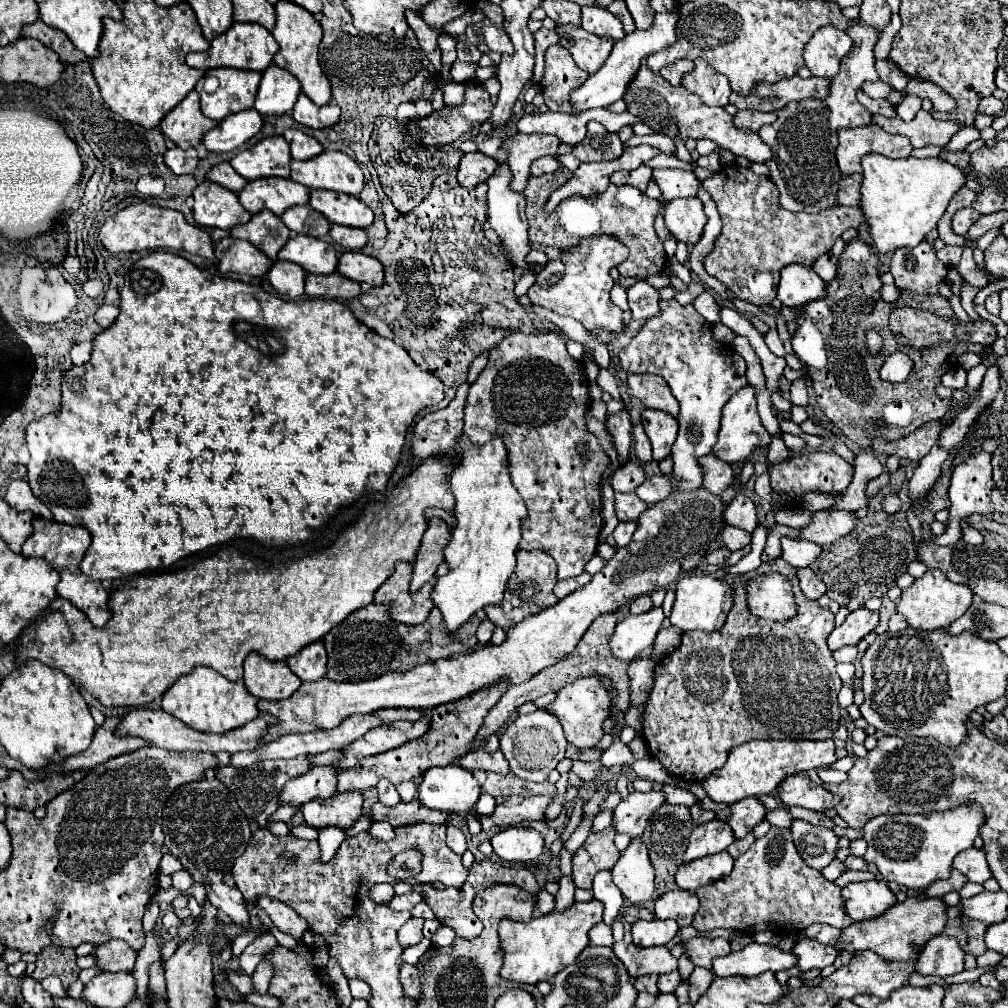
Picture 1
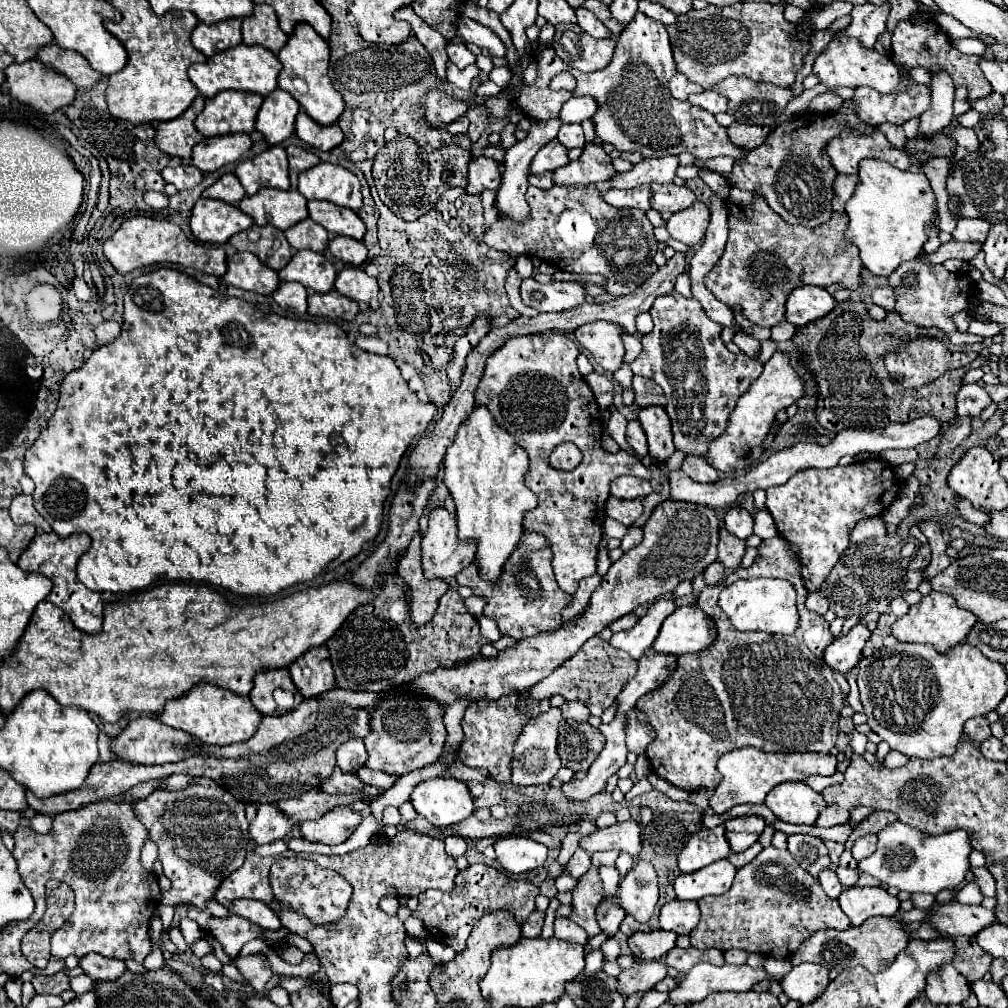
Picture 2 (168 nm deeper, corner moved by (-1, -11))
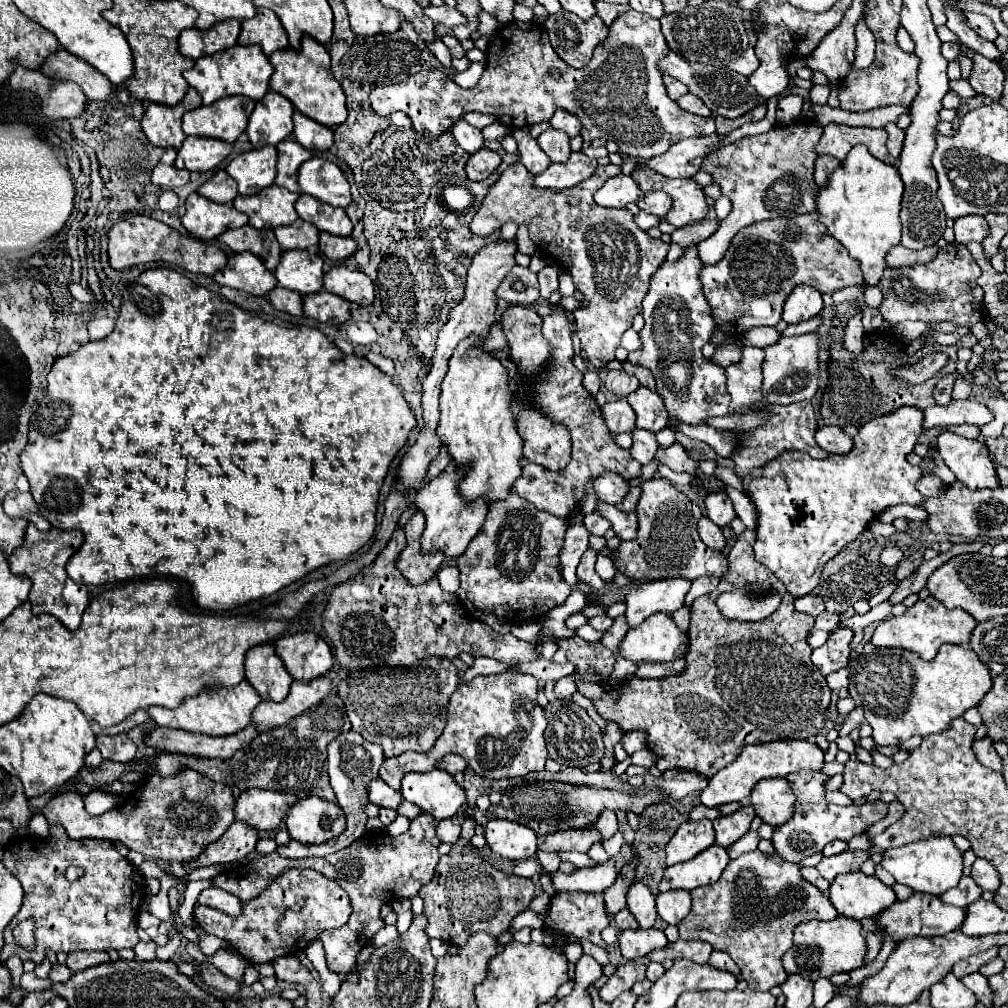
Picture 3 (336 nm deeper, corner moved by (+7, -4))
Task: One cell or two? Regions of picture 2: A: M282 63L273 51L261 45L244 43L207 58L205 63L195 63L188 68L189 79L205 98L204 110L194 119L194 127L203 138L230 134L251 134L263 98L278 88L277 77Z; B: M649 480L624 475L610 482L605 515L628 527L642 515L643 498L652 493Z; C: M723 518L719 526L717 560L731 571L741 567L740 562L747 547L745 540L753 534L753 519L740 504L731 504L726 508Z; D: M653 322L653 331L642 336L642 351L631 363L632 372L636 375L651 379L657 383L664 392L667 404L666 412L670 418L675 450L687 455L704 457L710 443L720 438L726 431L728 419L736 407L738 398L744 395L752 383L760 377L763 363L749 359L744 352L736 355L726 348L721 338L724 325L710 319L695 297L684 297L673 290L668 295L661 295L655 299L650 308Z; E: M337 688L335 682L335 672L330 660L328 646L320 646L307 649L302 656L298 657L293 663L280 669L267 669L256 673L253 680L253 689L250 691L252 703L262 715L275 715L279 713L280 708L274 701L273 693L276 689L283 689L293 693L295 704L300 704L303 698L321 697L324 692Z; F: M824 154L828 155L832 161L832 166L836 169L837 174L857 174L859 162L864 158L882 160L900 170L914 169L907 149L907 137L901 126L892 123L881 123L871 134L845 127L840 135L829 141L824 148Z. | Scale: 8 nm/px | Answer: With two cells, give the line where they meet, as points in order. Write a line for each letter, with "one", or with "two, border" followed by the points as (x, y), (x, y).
A: two, border (263, 97), (260, 94), (245, 90), (222, 90), (205, 100)
B: two, border (609, 497), (612, 496), (623, 500), (637, 496), (642, 498)
C: two, border (720, 524), (729, 532), (744, 540)
D: one
E: two, border (287, 668), (293, 685), (303, 697)
F: two, border (876, 129), (897, 149), (908, 154)

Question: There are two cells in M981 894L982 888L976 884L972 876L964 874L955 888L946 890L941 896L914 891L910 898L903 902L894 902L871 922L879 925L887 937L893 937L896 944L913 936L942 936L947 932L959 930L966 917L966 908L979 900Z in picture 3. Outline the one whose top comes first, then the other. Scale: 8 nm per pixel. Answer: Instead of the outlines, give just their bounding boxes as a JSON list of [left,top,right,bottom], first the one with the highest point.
[[939,875,982,908],[872,891,966,943]]

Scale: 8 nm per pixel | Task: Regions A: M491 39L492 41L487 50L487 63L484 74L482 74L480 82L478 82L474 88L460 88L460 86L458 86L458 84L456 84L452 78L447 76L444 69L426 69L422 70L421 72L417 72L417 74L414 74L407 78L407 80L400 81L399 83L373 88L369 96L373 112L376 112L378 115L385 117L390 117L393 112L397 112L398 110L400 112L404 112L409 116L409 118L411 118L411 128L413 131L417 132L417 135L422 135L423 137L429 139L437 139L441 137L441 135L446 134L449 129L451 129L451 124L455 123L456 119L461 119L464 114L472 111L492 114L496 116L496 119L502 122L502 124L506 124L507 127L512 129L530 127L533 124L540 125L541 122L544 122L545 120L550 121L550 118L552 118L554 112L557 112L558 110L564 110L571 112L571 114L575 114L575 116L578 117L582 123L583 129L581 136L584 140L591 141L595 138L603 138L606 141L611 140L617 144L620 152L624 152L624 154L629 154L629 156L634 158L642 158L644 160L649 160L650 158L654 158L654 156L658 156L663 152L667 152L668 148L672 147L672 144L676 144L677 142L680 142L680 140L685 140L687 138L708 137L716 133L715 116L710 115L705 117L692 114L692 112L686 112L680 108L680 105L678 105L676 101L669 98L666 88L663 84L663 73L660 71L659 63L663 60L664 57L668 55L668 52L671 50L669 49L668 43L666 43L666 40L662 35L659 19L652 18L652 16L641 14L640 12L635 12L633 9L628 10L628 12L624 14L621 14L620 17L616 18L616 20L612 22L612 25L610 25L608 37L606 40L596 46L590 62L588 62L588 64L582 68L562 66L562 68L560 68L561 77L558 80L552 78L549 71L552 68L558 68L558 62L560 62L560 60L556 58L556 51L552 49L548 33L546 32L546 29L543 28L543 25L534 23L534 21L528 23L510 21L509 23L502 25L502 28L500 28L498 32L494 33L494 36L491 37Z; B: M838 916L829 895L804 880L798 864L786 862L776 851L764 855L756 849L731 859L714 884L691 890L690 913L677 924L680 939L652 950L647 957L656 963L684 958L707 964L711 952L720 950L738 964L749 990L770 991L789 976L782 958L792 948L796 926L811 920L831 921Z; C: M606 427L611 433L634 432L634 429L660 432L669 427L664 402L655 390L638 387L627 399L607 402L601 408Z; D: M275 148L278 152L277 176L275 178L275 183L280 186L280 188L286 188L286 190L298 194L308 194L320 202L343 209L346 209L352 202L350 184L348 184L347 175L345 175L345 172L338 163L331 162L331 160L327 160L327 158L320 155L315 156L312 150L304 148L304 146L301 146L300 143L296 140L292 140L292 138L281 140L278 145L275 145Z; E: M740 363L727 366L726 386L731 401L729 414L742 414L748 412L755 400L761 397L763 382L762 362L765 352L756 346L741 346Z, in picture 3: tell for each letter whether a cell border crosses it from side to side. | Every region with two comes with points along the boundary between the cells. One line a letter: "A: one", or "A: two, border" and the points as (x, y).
A: one
B: two, border (680, 939), (707, 941), (713, 949)
C: two, border (627, 399), (627, 403), (635, 415), (634, 424), (636, 427)
D: two, border (314, 156), (304, 161), (297, 169), (296, 181), (301, 192)
E: one

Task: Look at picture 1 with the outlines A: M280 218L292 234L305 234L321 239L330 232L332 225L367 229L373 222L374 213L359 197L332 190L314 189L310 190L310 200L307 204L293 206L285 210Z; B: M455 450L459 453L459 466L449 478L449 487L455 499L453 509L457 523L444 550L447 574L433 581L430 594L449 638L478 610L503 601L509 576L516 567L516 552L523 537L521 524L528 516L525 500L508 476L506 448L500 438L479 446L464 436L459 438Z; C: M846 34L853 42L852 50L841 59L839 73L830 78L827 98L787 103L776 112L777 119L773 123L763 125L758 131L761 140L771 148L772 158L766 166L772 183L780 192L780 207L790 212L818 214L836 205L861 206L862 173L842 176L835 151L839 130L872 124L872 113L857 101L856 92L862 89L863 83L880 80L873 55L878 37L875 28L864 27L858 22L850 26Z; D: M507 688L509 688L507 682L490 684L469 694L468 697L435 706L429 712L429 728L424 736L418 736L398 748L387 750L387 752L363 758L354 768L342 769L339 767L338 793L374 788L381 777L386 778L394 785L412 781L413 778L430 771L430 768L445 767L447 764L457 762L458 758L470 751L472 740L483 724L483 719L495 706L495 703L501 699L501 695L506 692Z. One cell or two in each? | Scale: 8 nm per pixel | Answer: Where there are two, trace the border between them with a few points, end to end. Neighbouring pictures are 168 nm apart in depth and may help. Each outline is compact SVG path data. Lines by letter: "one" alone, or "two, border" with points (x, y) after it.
A: two, border (308, 202), (320, 213), (332, 224)
B: one
C: two, border (842, 176), (838, 181), (838, 189), (836, 191), (836, 202), (838, 204)
D: one

